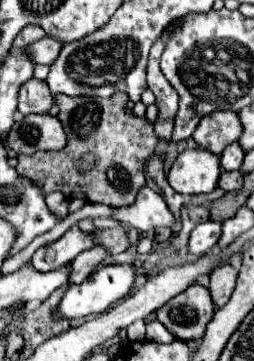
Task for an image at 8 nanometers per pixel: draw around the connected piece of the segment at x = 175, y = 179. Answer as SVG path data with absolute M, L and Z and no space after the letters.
M195 148L183 150L177 156L167 174L167 180L175 192L183 196L193 196L213 192L217 188L219 176L221 176L219 156L203 148Z

